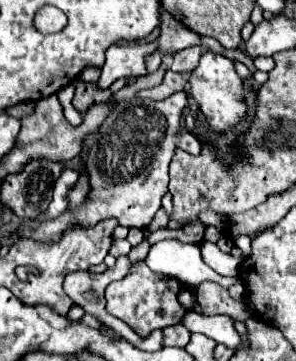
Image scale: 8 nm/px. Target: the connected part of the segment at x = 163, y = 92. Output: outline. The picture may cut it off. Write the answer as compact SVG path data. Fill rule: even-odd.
M167 70L167 72L165 72L165 78L163 78L163 82L161 82L159 86L149 88L149 90L139 90L137 96L141 96L141 98L151 98L151 100L165 100L165 98L169 98L171 94L185 90L185 84L187 84L187 78L185 78L183 74L175 74L175 72Z

